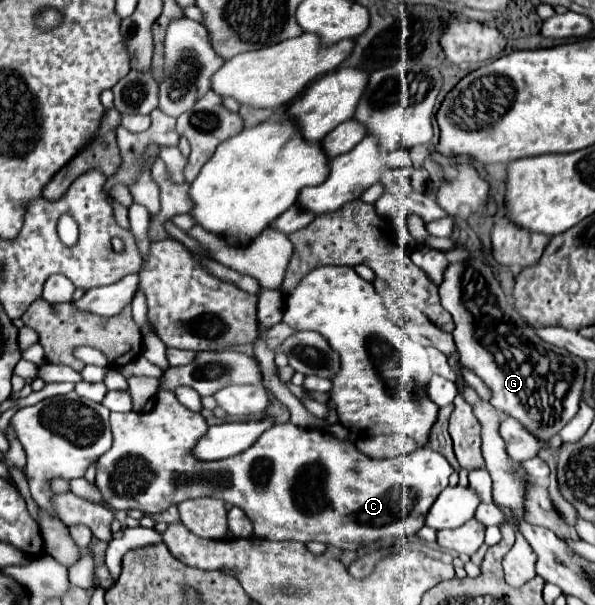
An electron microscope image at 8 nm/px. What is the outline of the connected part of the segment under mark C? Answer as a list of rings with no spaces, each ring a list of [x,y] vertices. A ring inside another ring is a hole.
[[[159,391],[155,407],[149,413],[111,413],[113,447],[95,463],[97,489],[101,495],[125,495],[125,511],[133,509],[133,503],[157,503],[157,513],[163,513],[171,505],[179,505],[187,499],[213,497],[243,509],[251,519],[253,533],[258,538],[273,541],[289,539],[301,543],[319,541],[339,549],[357,551],[373,541],[415,535],[423,527],[425,511],[429,511],[437,495],[447,487],[447,479],[453,473],[447,459],[429,447],[395,459],[369,459],[359,453],[353,443],[337,441],[321,429],[301,429],[291,423],[273,425],[249,449],[229,459],[193,459],[193,443],[197,443],[208,428],[203,415],[183,407],[171,391]],[[297,485],[307,487],[305,493],[297,495]]]

